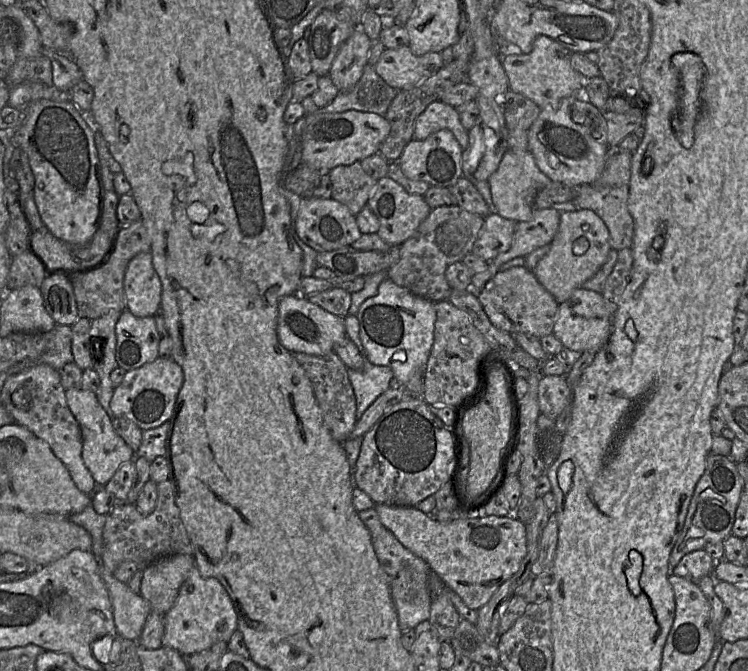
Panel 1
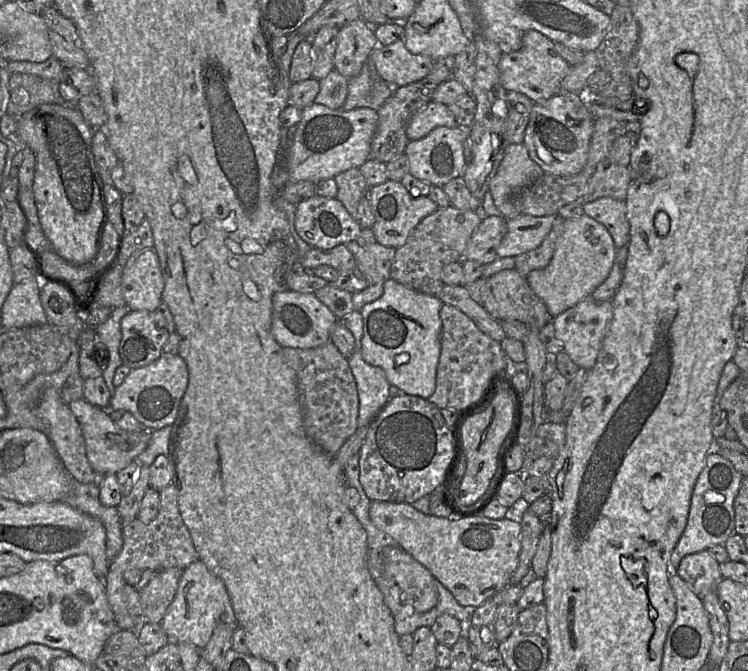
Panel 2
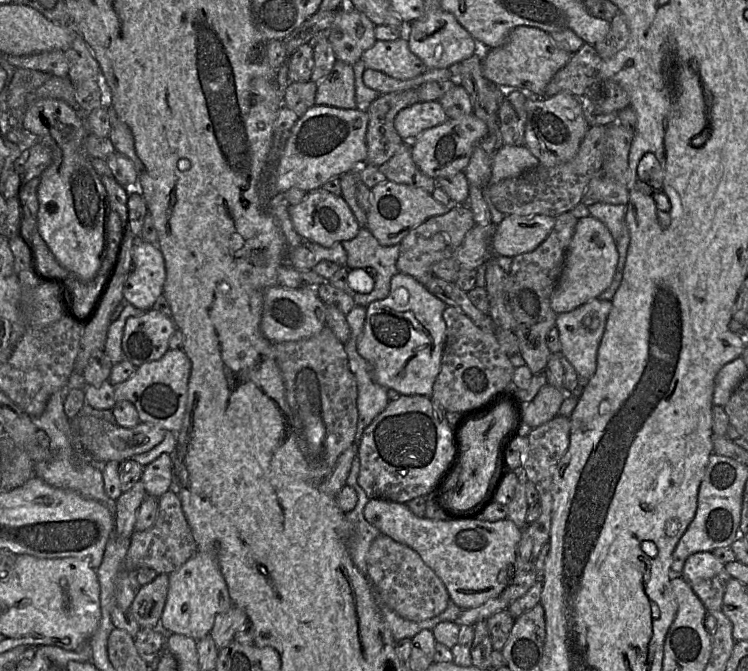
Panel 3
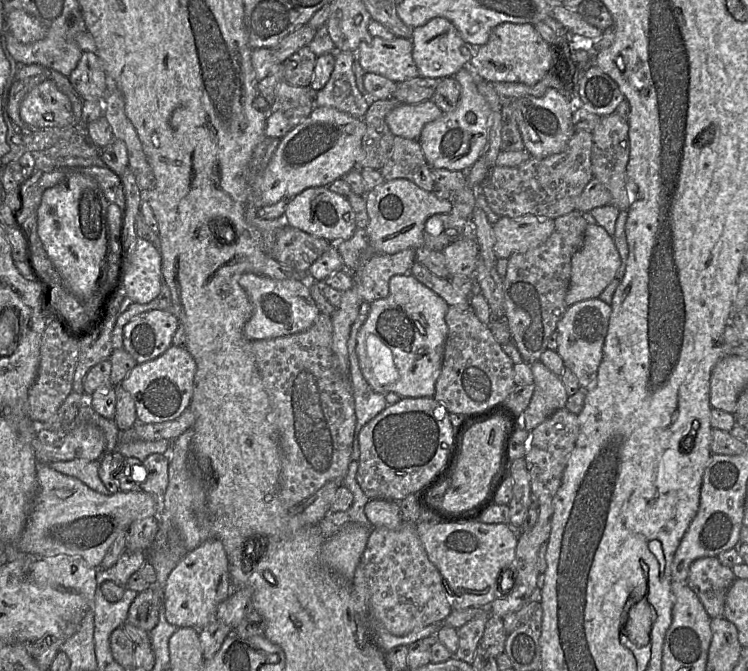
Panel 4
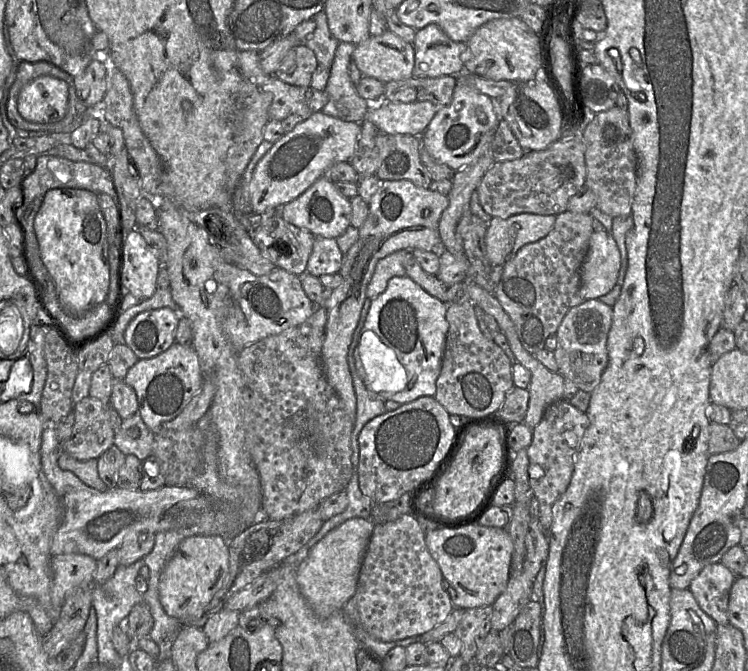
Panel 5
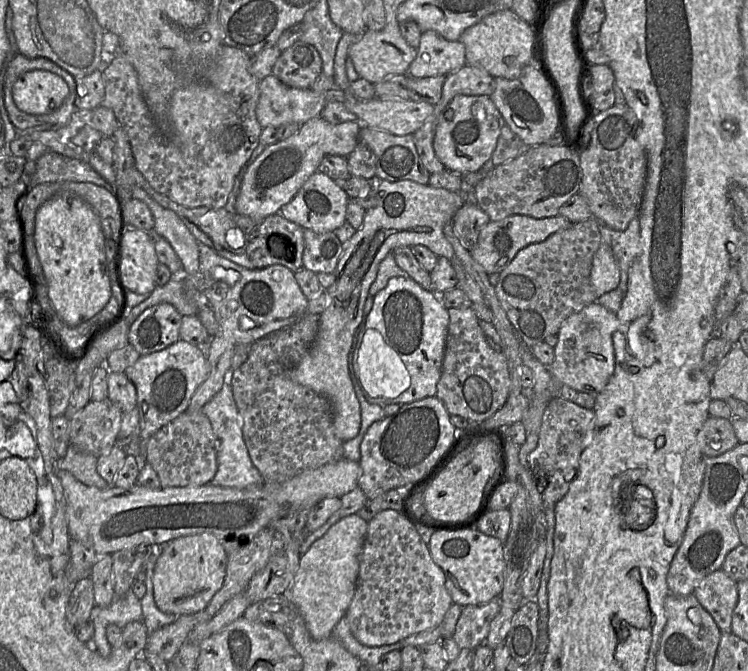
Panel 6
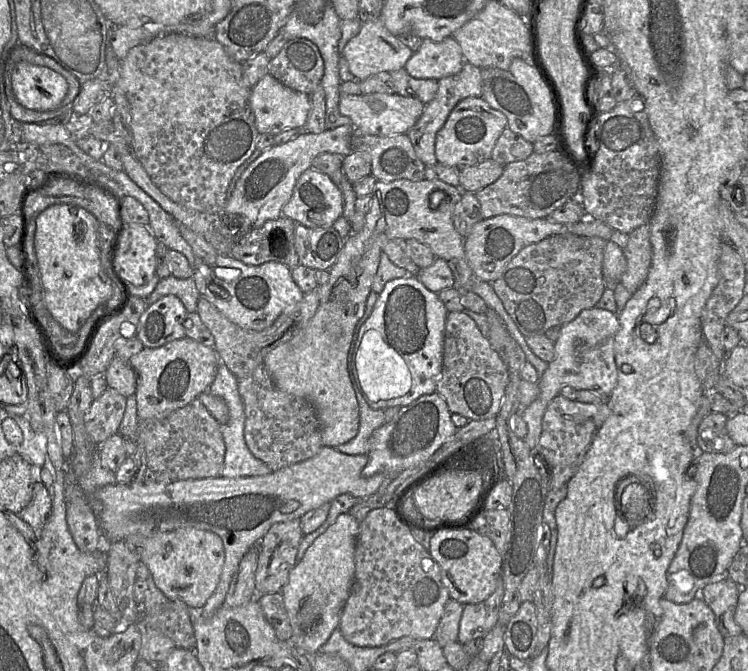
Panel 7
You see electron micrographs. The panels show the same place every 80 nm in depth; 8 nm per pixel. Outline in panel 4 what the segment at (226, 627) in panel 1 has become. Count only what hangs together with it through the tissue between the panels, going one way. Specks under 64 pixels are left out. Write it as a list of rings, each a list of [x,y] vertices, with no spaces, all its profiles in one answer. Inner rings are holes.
[[[208,539],[189,551],[169,574],[164,589],[165,618],[177,628],[190,627],[200,631],[215,617],[219,604],[232,591],[224,546],[218,539]]]

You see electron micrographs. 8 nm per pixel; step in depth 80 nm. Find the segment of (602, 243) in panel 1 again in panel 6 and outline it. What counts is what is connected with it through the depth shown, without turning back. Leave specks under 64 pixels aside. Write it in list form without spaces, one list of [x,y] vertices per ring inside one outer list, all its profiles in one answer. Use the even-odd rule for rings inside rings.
[[[602,242],[595,252],[590,273],[590,282],[597,297],[618,287],[620,270],[611,246]]]

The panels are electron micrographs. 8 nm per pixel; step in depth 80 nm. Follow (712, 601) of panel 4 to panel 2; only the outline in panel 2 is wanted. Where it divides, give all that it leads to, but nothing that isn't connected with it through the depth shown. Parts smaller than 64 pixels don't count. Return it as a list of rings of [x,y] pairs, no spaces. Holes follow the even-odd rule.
[[[708,550],[685,556],[676,570],[677,574],[699,597],[716,591],[718,583],[723,578],[719,563]]]

